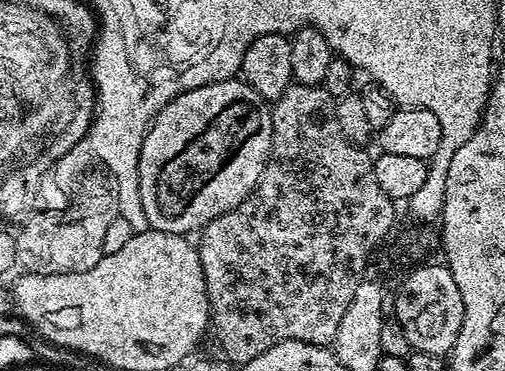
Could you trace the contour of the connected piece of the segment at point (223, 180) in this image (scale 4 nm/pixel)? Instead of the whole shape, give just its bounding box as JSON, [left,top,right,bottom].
[137,79,272,235]

